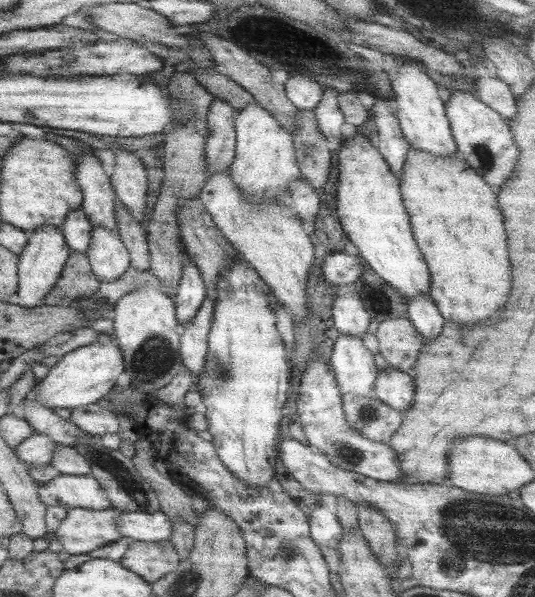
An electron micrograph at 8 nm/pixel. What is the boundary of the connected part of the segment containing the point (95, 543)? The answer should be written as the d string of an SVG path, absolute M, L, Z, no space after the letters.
M70 509L66 511L66 519L60 521L56 529L56 539L62 545L62 557L90 553L114 541L120 541L124 535L118 529L116 509Z

